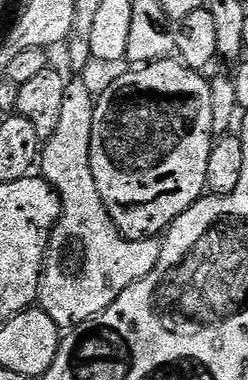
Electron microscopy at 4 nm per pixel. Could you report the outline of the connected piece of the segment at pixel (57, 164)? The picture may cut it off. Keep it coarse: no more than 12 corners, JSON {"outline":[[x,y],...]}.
{"outline":[[66,81],[39,173],[60,219],[38,306],[64,332],[158,264],[126,237],[90,168],[94,90]]}

